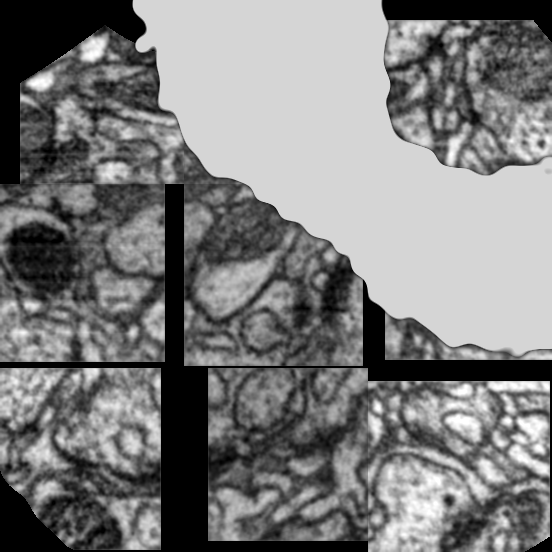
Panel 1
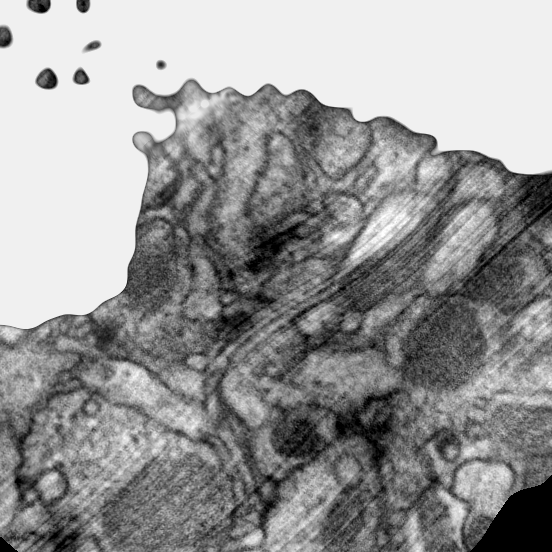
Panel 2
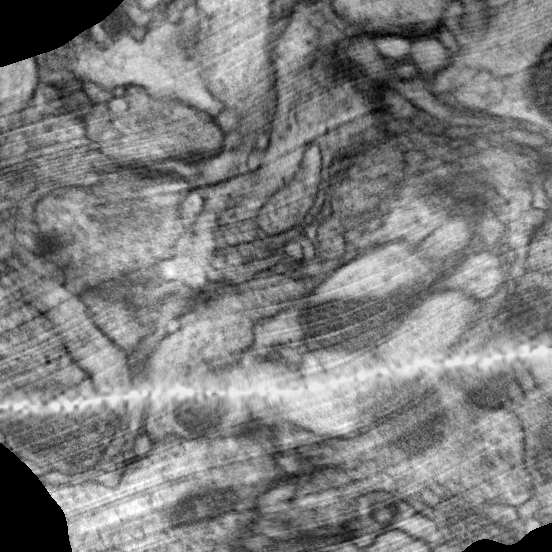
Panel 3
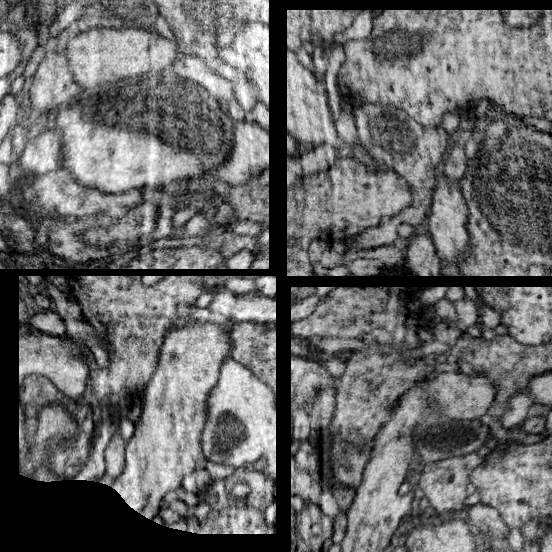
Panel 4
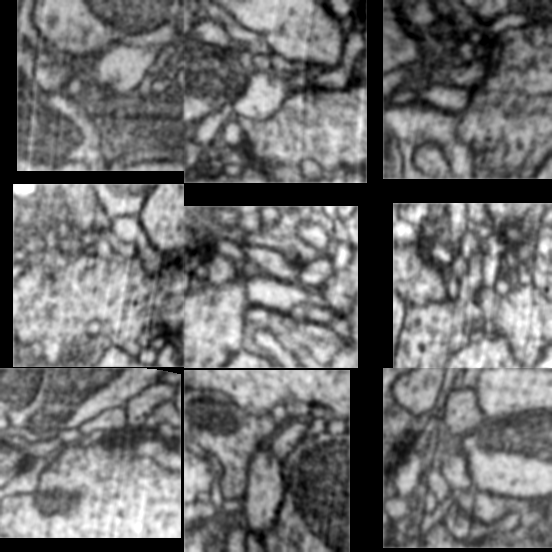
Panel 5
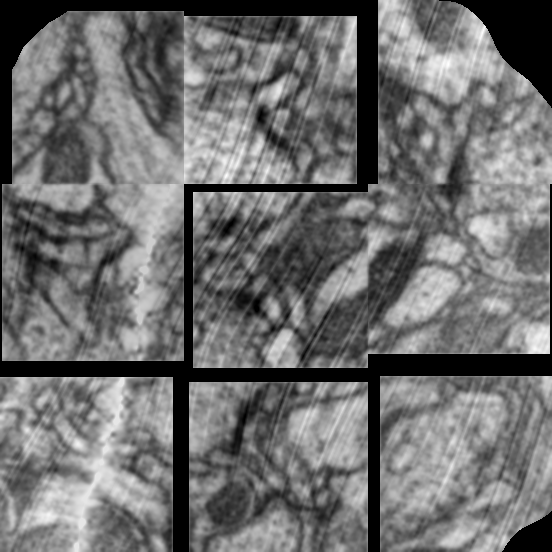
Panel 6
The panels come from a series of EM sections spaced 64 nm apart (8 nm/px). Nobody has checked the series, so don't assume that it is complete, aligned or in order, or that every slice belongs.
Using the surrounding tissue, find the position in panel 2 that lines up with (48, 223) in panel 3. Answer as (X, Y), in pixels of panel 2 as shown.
(102, 315)

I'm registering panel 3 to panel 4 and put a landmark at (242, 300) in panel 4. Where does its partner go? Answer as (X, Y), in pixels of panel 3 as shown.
(236, 173)

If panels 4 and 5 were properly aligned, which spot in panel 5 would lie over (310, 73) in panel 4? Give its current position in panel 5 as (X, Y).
(333, 7)

